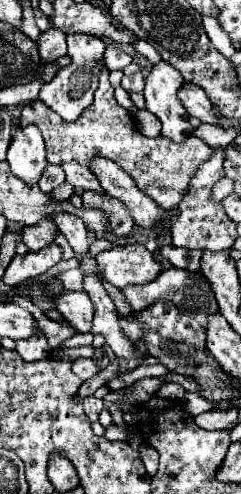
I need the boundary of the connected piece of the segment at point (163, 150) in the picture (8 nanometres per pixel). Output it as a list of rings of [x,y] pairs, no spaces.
[[[102,68],[102,76],[98,76],[100,84],[94,94],[94,102],[82,118],[76,122],[66,122],[62,120],[56,112],[52,112],[48,106],[44,106],[40,100],[34,100],[24,106],[22,110],[22,126],[36,124],[44,136],[46,142],[46,152],[48,152],[48,162],[50,164],[64,164],[64,162],[78,162],[78,164],[90,164],[94,156],[108,158],[116,162],[126,174],[134,178],[138,188],[152,196],[152,200],[160,208],[172,208],[176,206],[182,196],[188,192],[188,184],[196,168],[210,158],[212,148],[200,140],[200,138],[188,138],[180,144],[172,140],[164,140],[162,136],[156,138],[146,138],[140,134],[136,128],[134,120],[130,114],[118,106],[114,100],[114,88],[108,82],[108,70]]]

